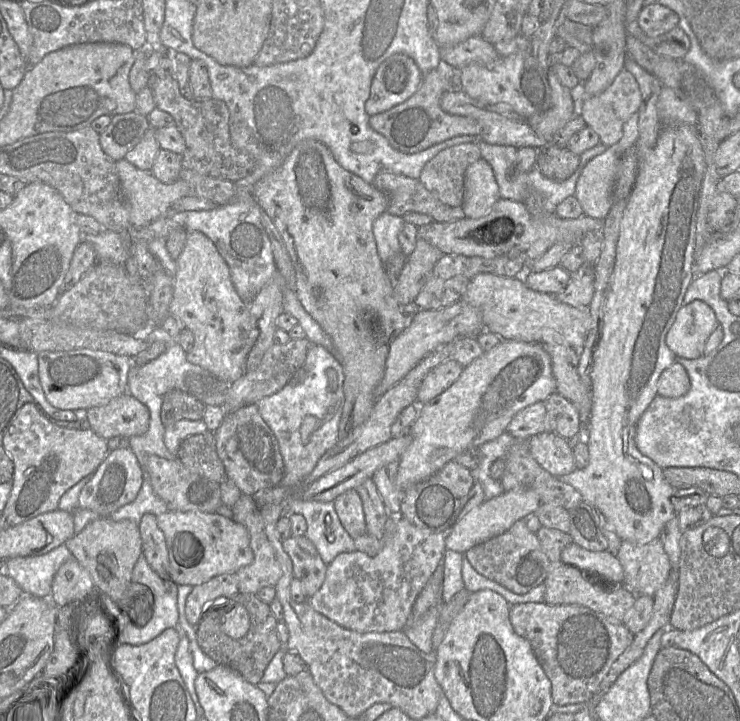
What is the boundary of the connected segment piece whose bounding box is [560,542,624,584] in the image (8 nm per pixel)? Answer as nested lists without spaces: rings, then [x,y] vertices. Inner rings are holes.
[[[572,542],[561,551],[560,559],[561,563],[576,567],[581,570],[585,577],[596,580],[603,580],[605,578],[607,581],[623,584],[624,572],[622,565],[617,557],[607,550],[597,552],[589,551],[580,547],[575,542]]]

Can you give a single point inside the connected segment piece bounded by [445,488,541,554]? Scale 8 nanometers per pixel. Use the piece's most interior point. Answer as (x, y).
(493, 517)

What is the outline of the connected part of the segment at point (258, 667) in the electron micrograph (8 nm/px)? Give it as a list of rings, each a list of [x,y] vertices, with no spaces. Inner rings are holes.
[[[238,592],[220,605],[209,608],[202,614],[196,627],[196,640],[202,652],[217,665],[222,665],[237,672],[245,681],[257,685],[271,659],[283,648],[276,632],[277,621],[271,613],[269,605],[260,601],[254,594]],[[242,606],[248,613],[250,626],[246,635],[234,640],[221,631],[221,618],[232,608]]]

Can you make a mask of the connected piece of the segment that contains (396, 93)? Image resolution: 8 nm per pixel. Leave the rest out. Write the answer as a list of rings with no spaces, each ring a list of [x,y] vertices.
[[[393,54],[377,68],[371,82],[365,111],[371,116],[407,100],[418,88],[423,73],[405,54]]]

